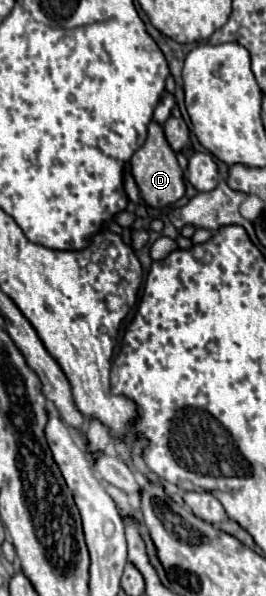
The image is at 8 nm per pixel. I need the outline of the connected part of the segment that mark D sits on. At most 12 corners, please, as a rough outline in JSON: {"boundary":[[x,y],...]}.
{"boundary":[[152,121],[132,175],[152,207],[184,195],[182,169]]}

